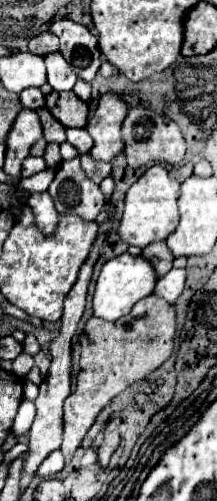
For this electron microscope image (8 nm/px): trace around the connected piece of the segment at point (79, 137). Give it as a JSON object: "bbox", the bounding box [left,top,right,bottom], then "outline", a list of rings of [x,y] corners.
{"bbox":[67,128,93,154],"outline":[[[67,128],[67,142],[73,144],[79,154],[87,154],[93,146],[93,140],[85,128]]]}

